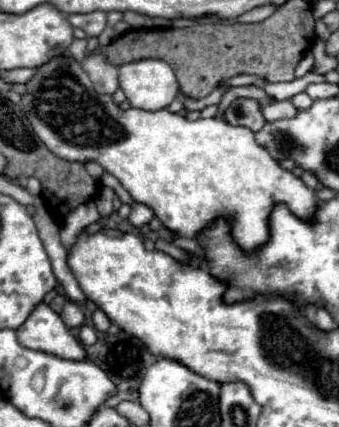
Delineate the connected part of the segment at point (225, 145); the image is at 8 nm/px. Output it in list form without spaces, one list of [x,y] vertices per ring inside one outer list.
[[[59,55],[39,67],[35,77],[27,83],[23,111],[31,119],[33,131],[57,157],[83,163],[93,159],[101,163],[107,173],[121,181],[133,201],[149,205],[159,221],[179,237],[197,239],[217,219],[225,217],[225,221],[231,223],[231,237],[237,247],[243,253],[253,255],[271,237],[269,217],[277,205],[287,205],[295,217],[313,221],[321,203],[315,191],[309,189],[301,177],[283,169],[271,157],[271,153],[255,141],[255,133],[251,129],[233,127],[215,117],[189,121],[177,113],[169,113],[167,109],[145,111],[131,107],[123,111],[109,95],[95,93],[93,83],[83,71],[81,63],[69,55]]]

